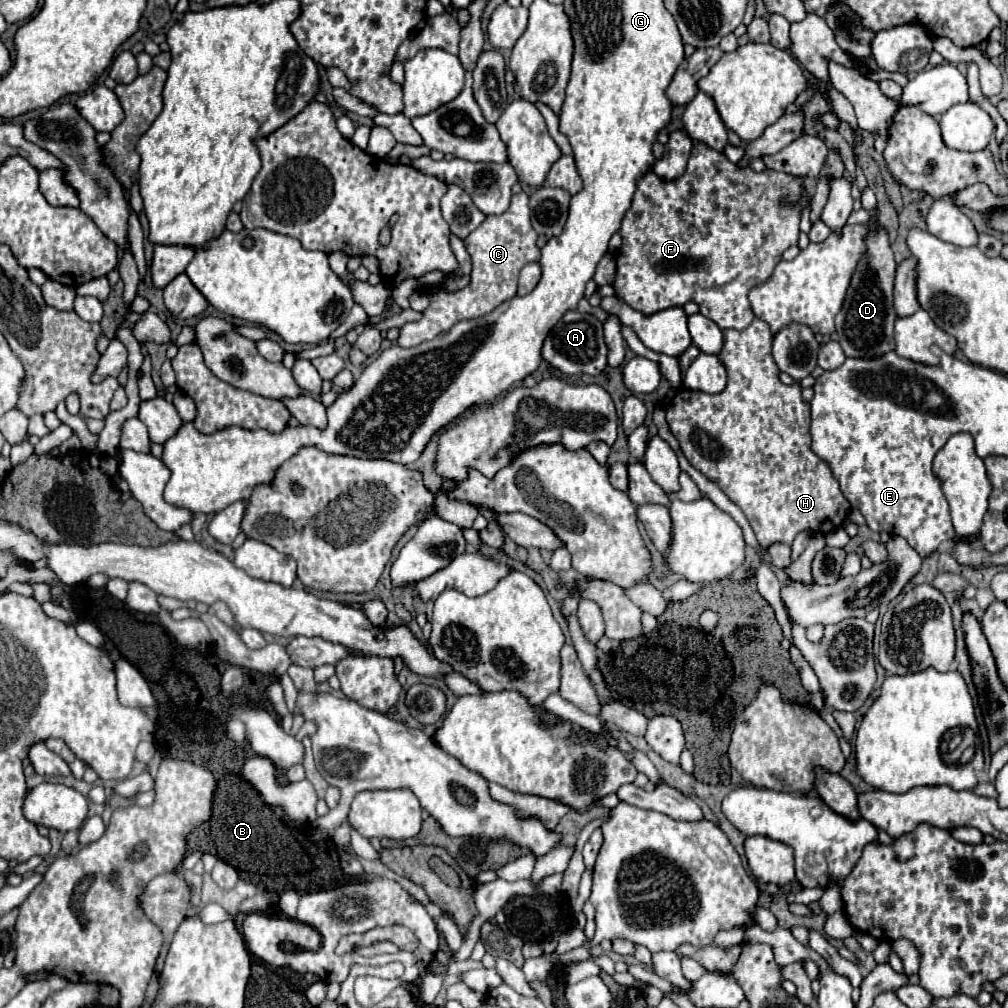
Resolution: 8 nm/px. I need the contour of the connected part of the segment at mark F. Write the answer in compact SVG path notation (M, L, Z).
M694 143L688 167L678 179L666 181L648 171L636 181L632 207L620 227L622 245L616 251L616 279L612 285L618 297L644 315L694 301L700 313L720 329L748 327L754 319L748 293L752 287L766 283L782 253L798 243L802 193L804 179L800 177L770 169L756 173L750 167L738 167L706 143Z

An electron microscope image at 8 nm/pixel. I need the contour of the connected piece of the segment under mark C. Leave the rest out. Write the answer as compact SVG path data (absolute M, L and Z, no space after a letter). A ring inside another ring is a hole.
M518 193L512 197L512 203L506 213L502 215L488 215L486 221L472 231L472 235L466 237L464 245L472 257L472 283L458 293L436 293L432 295L432 301L428 309L424 311L424 317L416 323L406 323L400 329L398 345L400 347L414 347L422 341L434 339L436 335L452 329L462 319L474 319L480 315L490 313L500 303L512 299L516 295L516 283L518 273L526 263L540 259L540 249L536 247L536 231L530 225L530 207L528 207L528 195Z

